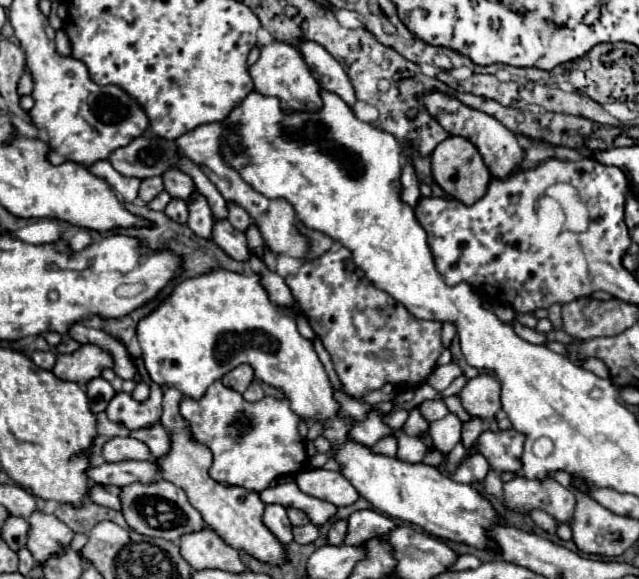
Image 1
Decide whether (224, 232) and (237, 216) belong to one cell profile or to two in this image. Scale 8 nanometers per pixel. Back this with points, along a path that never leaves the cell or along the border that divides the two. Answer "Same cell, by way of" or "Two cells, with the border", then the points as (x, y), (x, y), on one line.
Two cells, with the border (227, 218), (228, 221), (230, 221), (230, 223), (236, 229), (245, 232)

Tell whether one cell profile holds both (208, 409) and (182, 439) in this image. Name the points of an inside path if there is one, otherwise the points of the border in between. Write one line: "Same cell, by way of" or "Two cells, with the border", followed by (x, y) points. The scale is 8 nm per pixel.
Two cells, with the border (183, 398), (179, 408), (180, 415), (189, 423), (192, 435), (196, 438), (196, 441), (207, 445), (208, 449), (212, 452), (213, 463), (211, 467)

